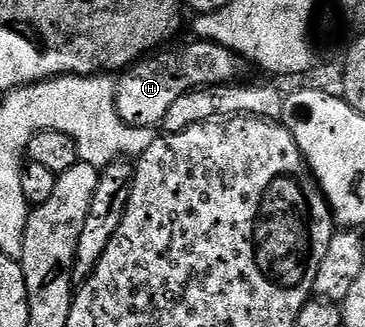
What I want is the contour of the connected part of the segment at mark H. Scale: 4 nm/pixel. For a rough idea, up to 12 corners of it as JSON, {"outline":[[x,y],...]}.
{"outline":[[201,38],[135,60],[118,80],[132,127],[176,98],[237,81],[240,56]]}

